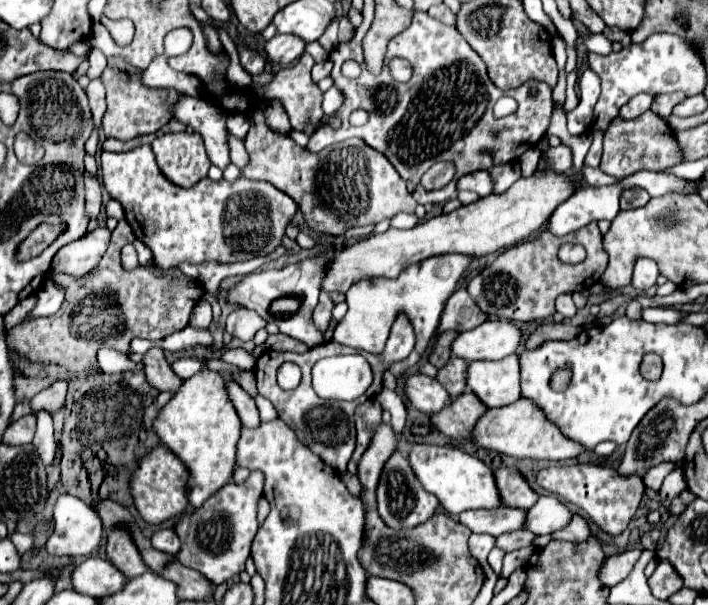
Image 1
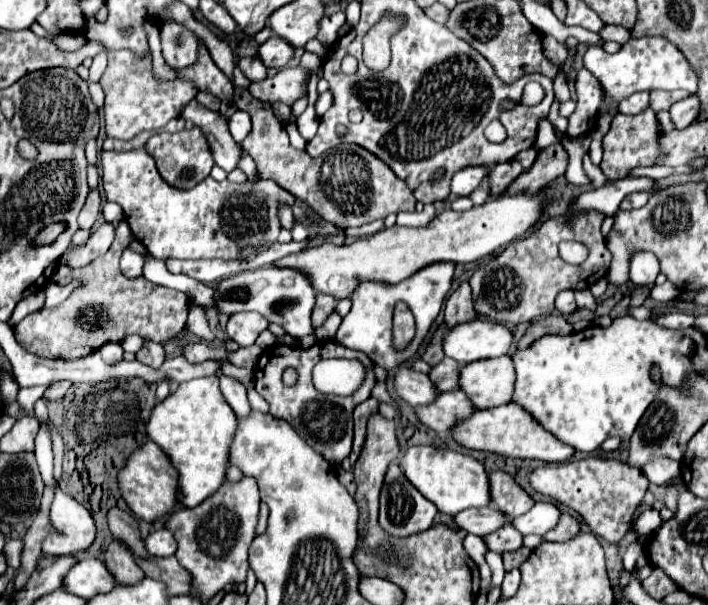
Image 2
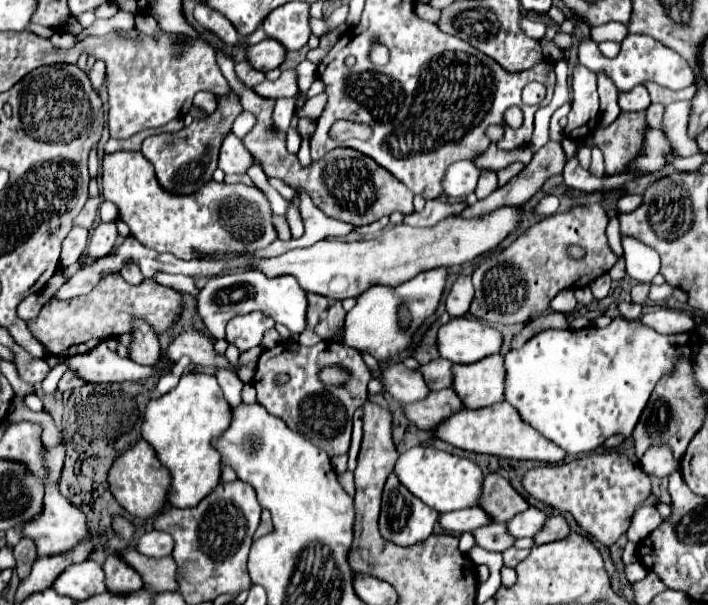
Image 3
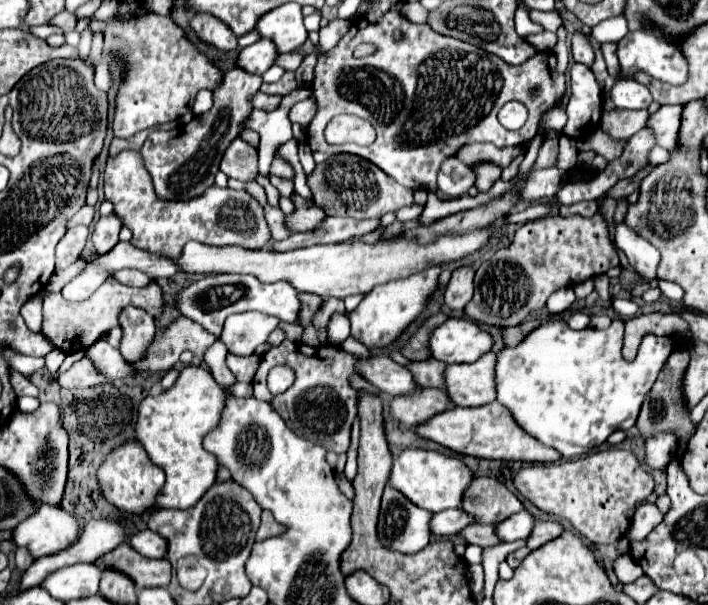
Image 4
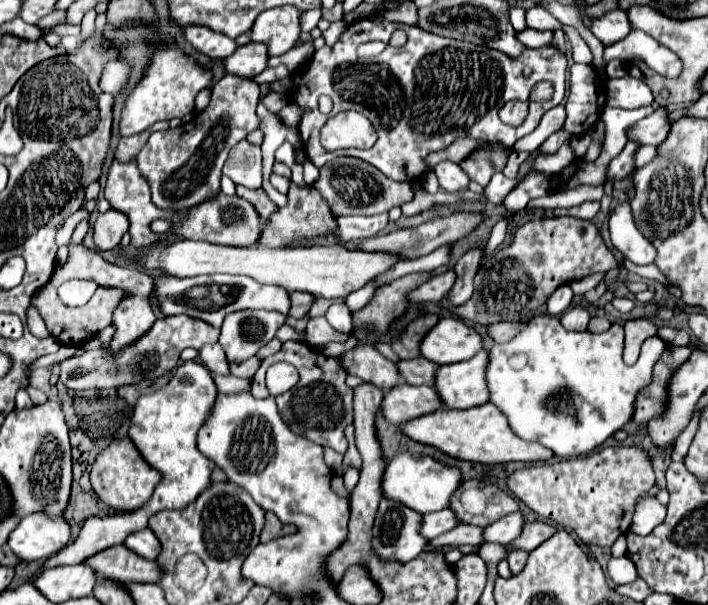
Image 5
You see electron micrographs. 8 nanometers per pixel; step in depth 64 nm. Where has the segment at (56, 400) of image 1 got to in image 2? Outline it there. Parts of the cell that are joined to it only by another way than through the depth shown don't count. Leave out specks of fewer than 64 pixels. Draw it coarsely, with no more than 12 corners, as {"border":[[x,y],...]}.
{"border":[[54,382],[44,396],[48,400],[60,400],[72,382]]}

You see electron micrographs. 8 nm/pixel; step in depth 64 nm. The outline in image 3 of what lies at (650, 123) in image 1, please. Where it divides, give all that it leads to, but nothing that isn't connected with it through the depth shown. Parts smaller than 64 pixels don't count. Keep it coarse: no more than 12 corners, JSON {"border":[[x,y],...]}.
{"border":[[620,112],[582,140],[596,144],[606,174],[618,174],[642,146],[646,112]]}

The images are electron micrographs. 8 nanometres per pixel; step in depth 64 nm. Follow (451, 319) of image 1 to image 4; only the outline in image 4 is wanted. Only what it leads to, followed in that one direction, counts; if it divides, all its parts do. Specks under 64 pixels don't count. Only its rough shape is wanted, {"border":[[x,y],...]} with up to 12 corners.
{"border":[[460,266],[444,292],[462,310],[474,292],[474,266]]}

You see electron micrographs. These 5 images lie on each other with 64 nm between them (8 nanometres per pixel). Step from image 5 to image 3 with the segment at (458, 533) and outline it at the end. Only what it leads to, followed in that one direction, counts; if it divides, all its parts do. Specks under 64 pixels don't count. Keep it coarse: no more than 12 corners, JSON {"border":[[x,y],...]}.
{"border":[[498,522],[476,528],[478,546],[504,552],[514,544],[506,536],[506,524]]}

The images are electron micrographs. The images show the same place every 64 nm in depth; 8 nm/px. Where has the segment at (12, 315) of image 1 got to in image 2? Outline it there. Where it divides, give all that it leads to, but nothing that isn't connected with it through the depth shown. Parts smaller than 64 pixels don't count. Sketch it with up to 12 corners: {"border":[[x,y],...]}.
{"border":[[44,292],[22,298],[14,308],[10,326],[44,306]]}

